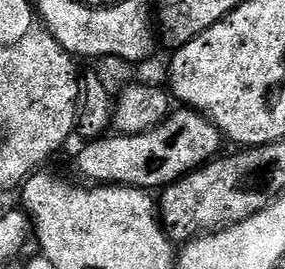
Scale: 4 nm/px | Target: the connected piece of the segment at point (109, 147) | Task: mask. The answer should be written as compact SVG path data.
M182 107L147 133L131 137L107 135L85 142L78 153L78 169L90 183L132 185L136 189L158 191L173 185L187 173L201 169L207 161L215 160L221 145L224 145L224 138L210 121L194 109Z

